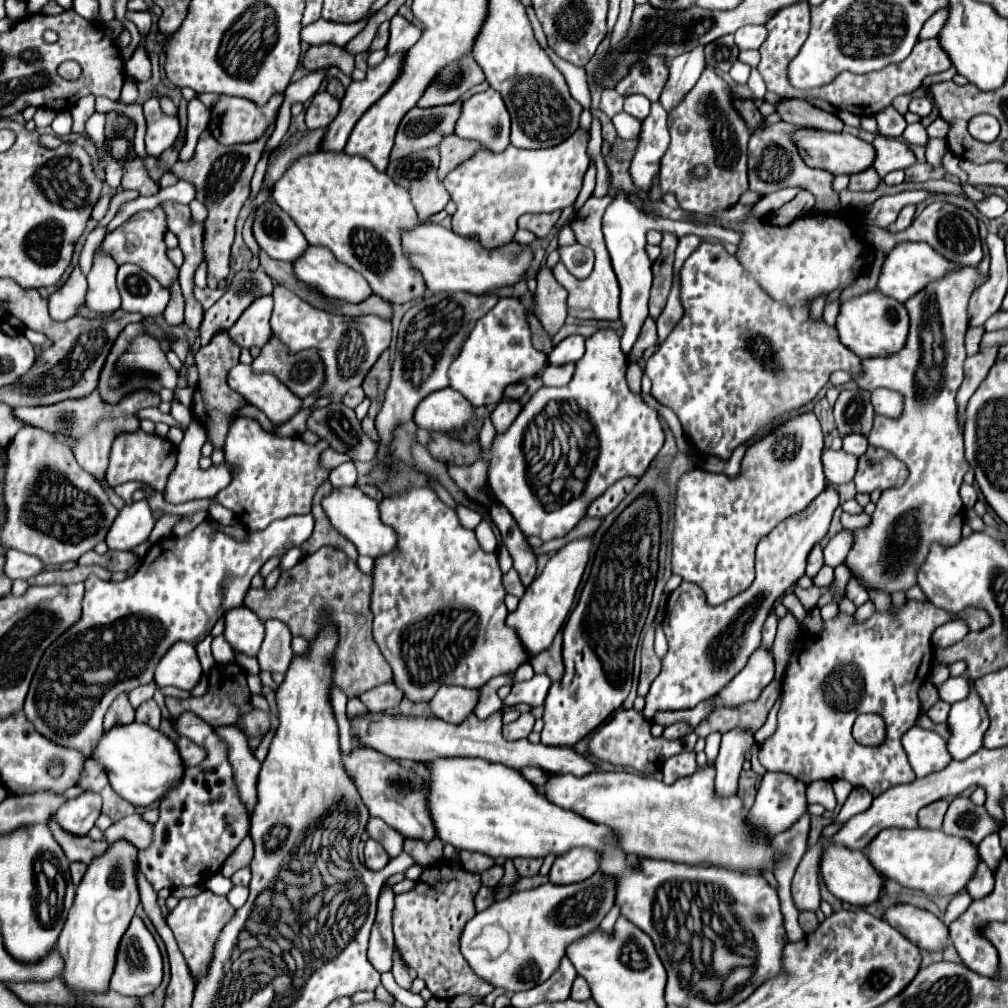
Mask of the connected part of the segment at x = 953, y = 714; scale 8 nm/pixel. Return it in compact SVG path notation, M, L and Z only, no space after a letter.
M969 678L969 696L961 702L955 702L949 712L951 738L947 740L947 750L953 760L967 758L983 746L983 737L989 728L989 716L985 704L977 692L973 692L973 680Z

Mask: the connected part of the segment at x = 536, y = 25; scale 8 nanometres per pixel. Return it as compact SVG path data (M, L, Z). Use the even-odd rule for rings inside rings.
M527 8L527 14L529 14L529 20L531 20L531 26L533 26L533 32L535 32L537 40L541 42L541 46L543 46L543 48L549 48L549 46L547 46L547 38L545 38L545 32L543 32L543 28L541 28L541 22L537 20L535 12L533 12L531 8Z

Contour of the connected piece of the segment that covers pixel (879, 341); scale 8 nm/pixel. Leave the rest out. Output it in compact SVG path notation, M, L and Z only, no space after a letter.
M871 290L841 304L835 328L841 342L849 350L857 352L857 356L885 358L897 354L905 346L905 340L909 336L909 314L905 312L905 306L901 302L887 298L877 290Z

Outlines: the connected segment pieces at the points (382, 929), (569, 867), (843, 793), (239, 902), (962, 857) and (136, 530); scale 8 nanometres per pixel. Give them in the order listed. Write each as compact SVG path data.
M383 886L379 896L379 910L377 918L371 930L371 942L369 942L369 962L379 970L387 972L391 970L391 954L393 954L393 930L391 930L391 918L393 918L393 904L395 904L395 892L393 886Z
M573 848L563 856L557 856L551 872L549 882L553 884L575 884L589 876L593 876L599 868L597 854L589 848Z
M837 779L832 782L832 787L838 803L843 805L853 786L846 780Z
M235 886L229 894L227 894L227 898L229 898L229 902L235 906L235 908L241 908L245 902L247 902L247 898L249 896L249 889L245 886Z
M925 828L881 830L873 842L869 842L867 858L885 878L899 882L905 888L921 890L927 896L953 896L965 890L979 862L979 854L969 840Z
M147 500L133 502L131 506L125 506L119 516L115 518L109 534L107 534L107 546L109 550L133 550L135 546L143 544L151 530L153 530L153 516Z

